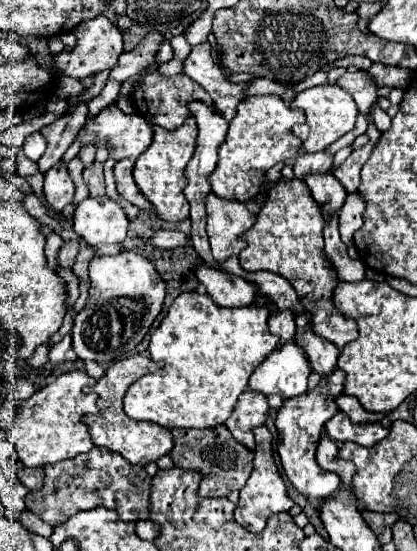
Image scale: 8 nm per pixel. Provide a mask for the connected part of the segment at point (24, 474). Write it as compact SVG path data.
M20 464L18 478L24 486L28 486L30 490L36 490L44 482L44 468L26 468L26 466Z

